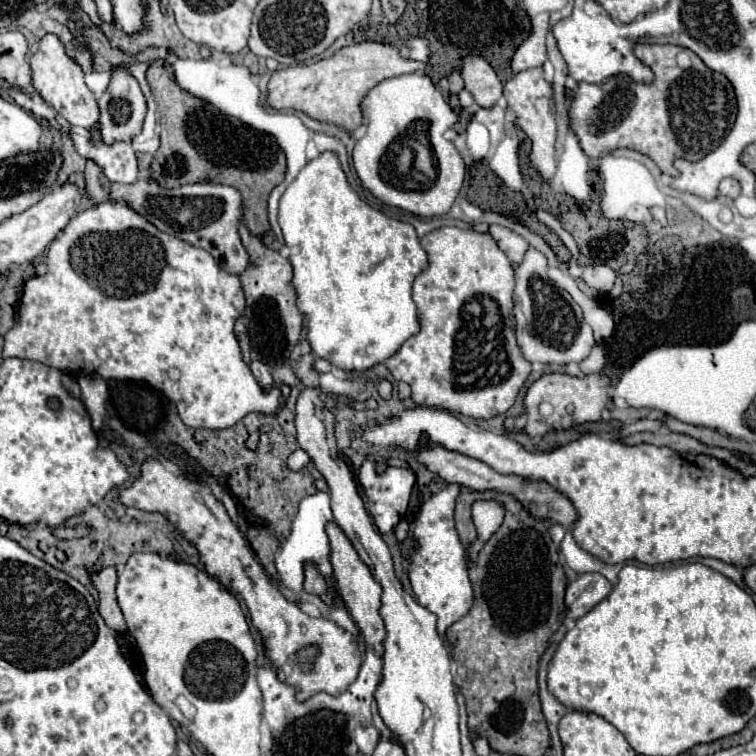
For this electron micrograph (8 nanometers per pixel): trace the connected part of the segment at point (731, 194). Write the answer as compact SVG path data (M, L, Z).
M724 178L722 182L720 182L720 194L722 196L728 196L728 198L738 198L740 196L740 182L736 180L736 178Z

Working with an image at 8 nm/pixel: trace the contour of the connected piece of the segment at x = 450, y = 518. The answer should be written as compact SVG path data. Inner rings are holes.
M448 484L442 492L432 494L430 498L426 498L426 502L422 504L422 512L418 514L418 526L414 526L414 540L418 540L420 548L412 552L412 560L410 560L410 582L412 582L412 590L416 600L428 608L430 612L434 612L438 616L438 634L444 636L446 628L450 624L454 624L456 620L460 620L462 616L468 614L468 610L472 608L472 582L468 578L468 562L466 562L466 550L462 548L456 528L454 528L454 500L460 492L458 484Z

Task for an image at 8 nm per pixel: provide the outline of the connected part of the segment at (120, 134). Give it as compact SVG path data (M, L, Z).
M118 68L112 72L110 84L102 94L102 98L98 100L98 106L100 106L100 130L102 130L104 144L112 146L118 140L130 142L134 136L140 134L146 116L146 100L138 82L126 72L126 68Z

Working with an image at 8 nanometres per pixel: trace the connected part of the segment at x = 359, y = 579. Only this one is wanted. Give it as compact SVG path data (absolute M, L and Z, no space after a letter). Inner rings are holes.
M334 520L326 524L326 534L328 534L328 540L330 540L330 564L332 564L332 570L334 570L334 582L336 582L338 594L344 600L344 604L346 604L352 620L360 628L360 634L364 636L366 644L374 646L376 654L380 654L382 652L382 640L386 636L384 620L380 616L380 594L382 594L382 588L372 578L370 568L360 560L360 556L354 550L352 542L348 540L348 536L344 534L344 530Z

